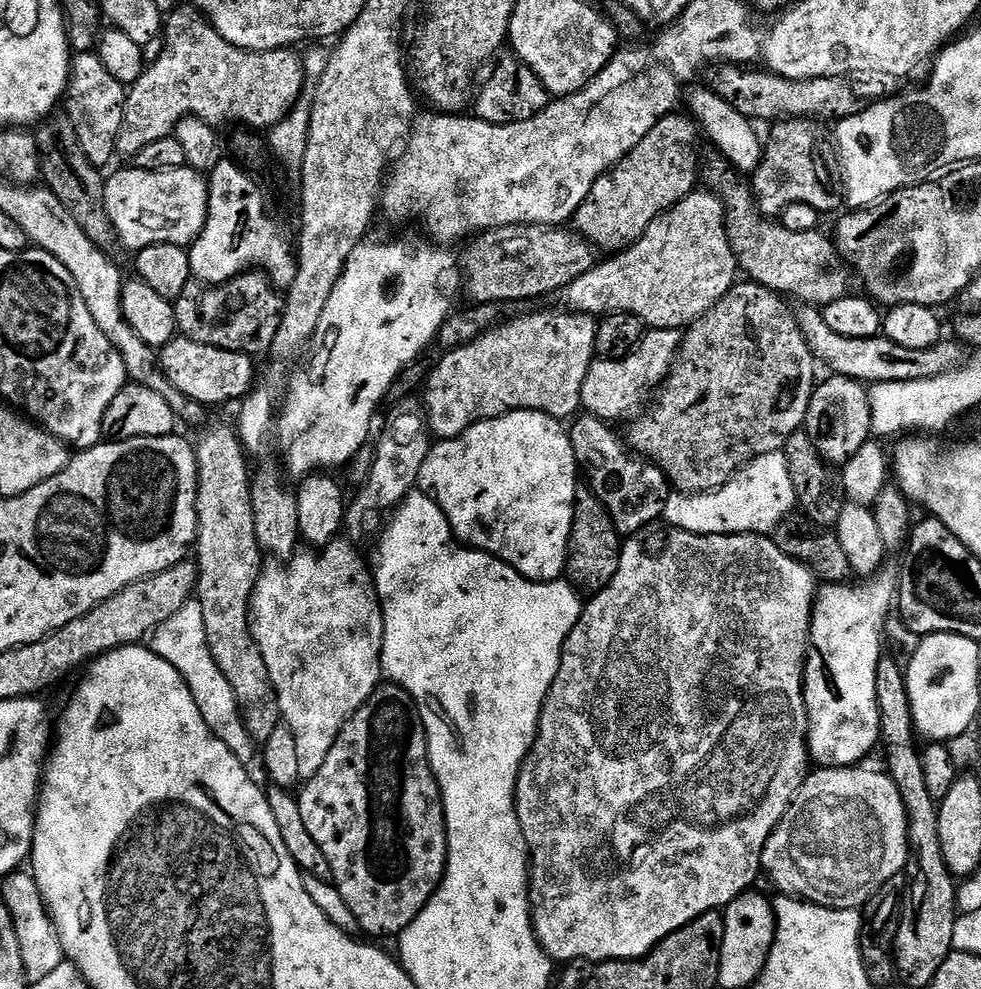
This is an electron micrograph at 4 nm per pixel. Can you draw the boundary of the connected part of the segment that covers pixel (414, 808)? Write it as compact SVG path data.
M359 708L351 720L346 722L344 729L338 734L330 754L326 754L326 762L322 762L322 770L318 774L307 777L305 786L298 792L300 809L302 810L302 822L306 822L306 830L314 842L318 842L318 850L328 863L327 871L332 872L331 879L334 887L340 892L343 907L369 932L372 936L392 936L403 932L414 918L428 904L428 899L436 893L440 885L440 879L444 877L444 867L448 864L448 835L446 834L446 822L444 821L444 803L440 800L440 783L436 781L436 775L432 772L432 761L428 758L428 734L424 731L417 713L411 716L372 716L372 712L364 712Z

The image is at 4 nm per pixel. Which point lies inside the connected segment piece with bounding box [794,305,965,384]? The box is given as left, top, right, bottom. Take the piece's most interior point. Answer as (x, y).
(876, 360)

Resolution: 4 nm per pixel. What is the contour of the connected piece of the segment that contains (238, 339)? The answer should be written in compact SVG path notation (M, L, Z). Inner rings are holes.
M249 270L226 284L187 287L174 300L176 326L179 335L190 338L194 342L202 342L206 346L214 346L231 352L245 352L247 356L256 358L259 357L259 352L267 353L271 349L284 317L285 303L285 297L281 295L270 277L265 276L263 271Z

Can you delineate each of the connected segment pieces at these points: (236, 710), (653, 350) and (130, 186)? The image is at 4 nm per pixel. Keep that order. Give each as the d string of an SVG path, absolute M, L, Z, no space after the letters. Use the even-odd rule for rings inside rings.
M199 599L189 600L186 606L182 606L182 610L178 610L178 614L174 614L174 618L151 633L150 640L158 640L157 654L166 658L166 662L170 662L170 666L174 666L174 670L178 670L178 674L182 674L182 678L188 683L190 694L194 694L194 702L208 729L236 755L240 764L251 765L255 756L257 759L258 748L240 716L240 707L234 698L234 690L230 690L230 682L226 682L222 670L218 670L210 654Z
M654 328L645 331L640 343L631 349L623 358L610 360L607 358L597 359L600 368L592 374L592 380L586 378L588 388L582 386L581 404L588 400L587 411L599 420L617 422L616 420L628 420L632 422L641 415L644 403L648 395L655 393L667 380L669 372L680 351L682 339L679 331L671 328Z
M129 166L105 179L104 205L115 239L132 250L155 244L188 246L200 237L208 217L208 180L189 166L156 172Z

